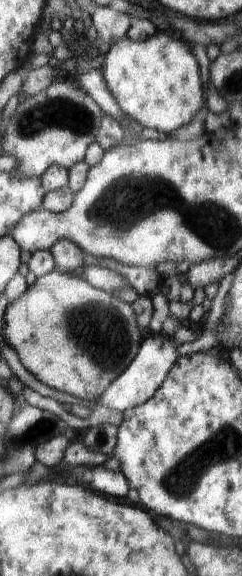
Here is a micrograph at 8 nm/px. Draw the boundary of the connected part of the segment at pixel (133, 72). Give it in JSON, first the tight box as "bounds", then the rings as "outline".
{"bounds":[103,30,204,136],"outline":[[[158,30],[154,36],[150,36],[144,42],[128,37],[120,38],[105,54],[103,78],[113,97],[116,99],[122,112],[137,121],[142,128],[152,135],[168,136],[182,126],[192,122],[202,106],[204,106],[204,95],[202,78],[200,77],[200,66],[194,60],[188,46],[181,42],[178,34],[168,36],[164,30]]]}

